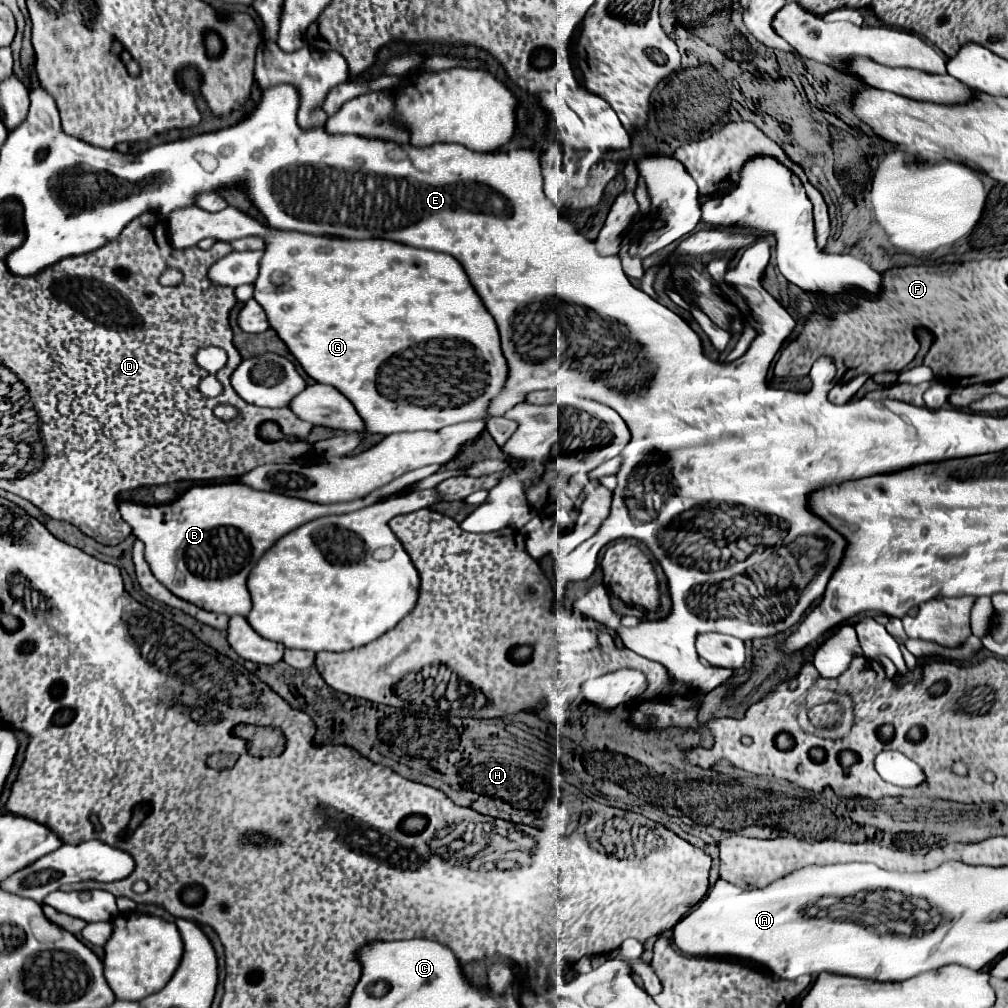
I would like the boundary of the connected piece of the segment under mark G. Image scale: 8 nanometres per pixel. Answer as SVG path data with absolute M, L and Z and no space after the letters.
M195 207L195 209L179 209L177 213L169 215L167 239L169 239L171 247L175 247L175 249L193 247L205 237L239 239L239 237L249 237L249 235L259 235L259 237L265 237L265 241L267 241L267 249L265 249L265 255L263 255L263 261L259 267L259 277L255 281L255 295L253 297L261 303L261 307L265 309L265 313L269 317L271 327L285 341L285 345L289 347L293 357L305 369L305 373L311 375L317 383L327 383L327 385L337 387L357 407L357 411L365 419L365 425L367 425L365 431L379 431L379 433L389 435L389 433L399 433L399 431L419 431L419 429L429 429L429 427L445 427L445 425L485 417L489 401L495 395L499 395L501 385L507 383L509 367L507 367L507 359L503 357L503 351L501 351L497 323L491 317L491 313L485 309L481 297L477 295L477 291L473 289L473 285L465 273L465 269L461 267L461 263L455 257L451 257L447 253L439 253L439 251L417 249L417 247L403 245L403 243L389 241L389 239L331 239L331 237L315 237L315 235L305 235L305 233L293 233L293 231L273 231L273 229L261 225L259 221L255 221L253 217L241 213L235 207L227 207L219 213L209 213L209 211Z

